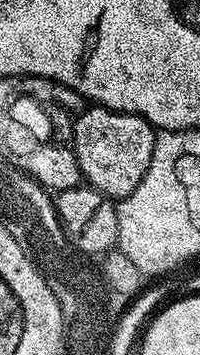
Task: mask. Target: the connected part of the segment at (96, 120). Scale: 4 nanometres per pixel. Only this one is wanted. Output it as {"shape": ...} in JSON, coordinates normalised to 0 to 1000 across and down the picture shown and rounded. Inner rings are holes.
{"shape":[[[435,299],[430,315],[375,332],[360,394],[360,434],[395,456],[410,504],[555,566],[640,555],[680,532],[680,521],[700,521],[700,510],[760,454],[775,377],[775,358],[710,324],[620,324],[575,318],[535,301]]]}

